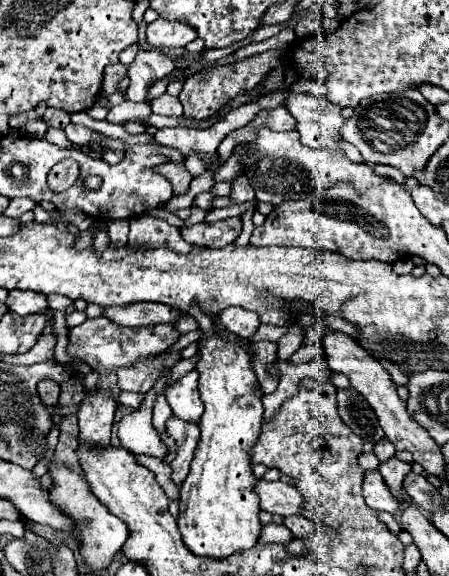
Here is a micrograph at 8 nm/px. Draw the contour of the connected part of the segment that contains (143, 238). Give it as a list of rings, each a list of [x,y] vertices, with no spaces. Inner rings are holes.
[[[154,215],[132,217],[128,241],[134,245],[148,245],[148,247],[160,247],[164,243],[170,243],[170,247],[178,253],[182,253],[182,251],[188,253],[194,247],[182,239],[182,235],[176,227],[168,225],[164,219],[158,219]]]

